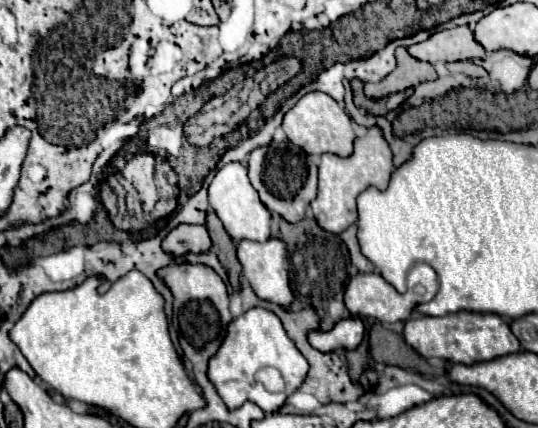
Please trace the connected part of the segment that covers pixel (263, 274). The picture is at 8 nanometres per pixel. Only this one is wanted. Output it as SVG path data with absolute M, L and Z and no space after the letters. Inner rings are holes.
M270 238L266 242L252 242L252 240L242 240L238 246L238 260L244 268L244 278L250 282L252 290L256 292L258 298L282 304L282 308L290 308L294 302L294 294L288 284L288 270L286 270L286 244L282 240Z

